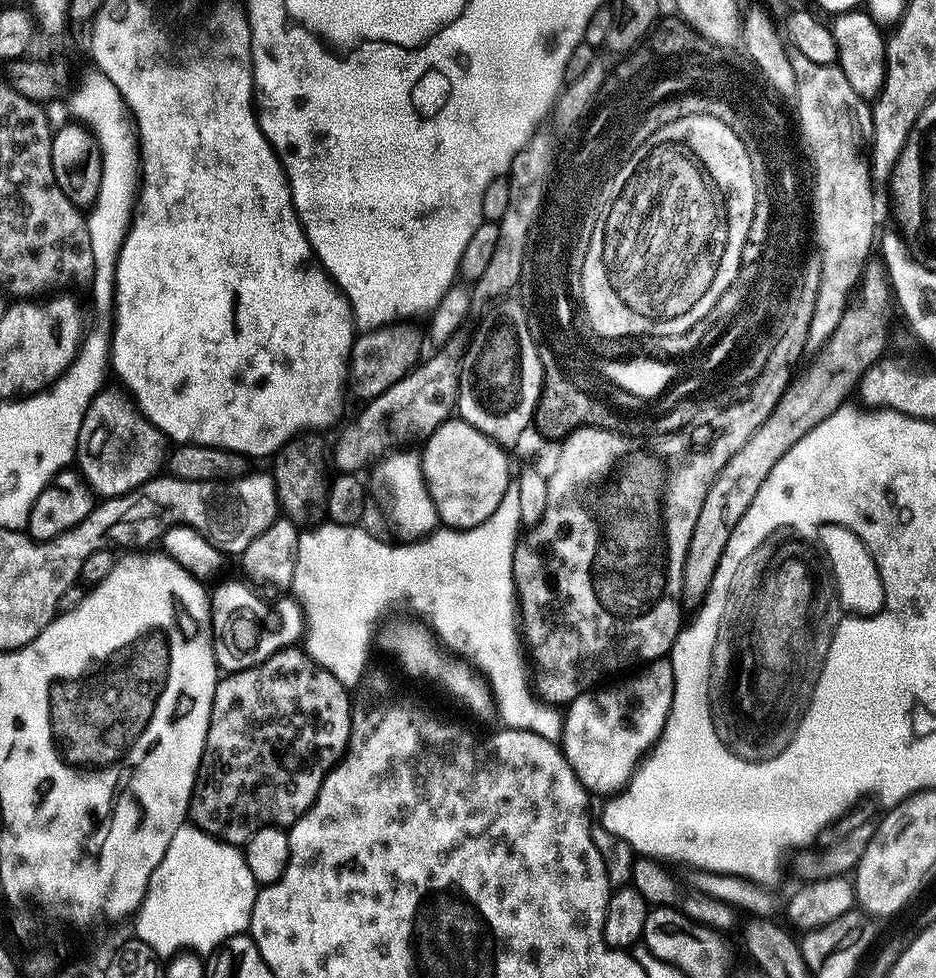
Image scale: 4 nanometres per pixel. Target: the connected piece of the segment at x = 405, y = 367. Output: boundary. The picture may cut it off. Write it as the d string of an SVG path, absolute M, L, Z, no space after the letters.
M389 326L375 328L357 335L352 342L352 352L346 365L346 388L359 402L378 398L394 382L398 382L406 373L411 372L421 359L420 336L412 326Z

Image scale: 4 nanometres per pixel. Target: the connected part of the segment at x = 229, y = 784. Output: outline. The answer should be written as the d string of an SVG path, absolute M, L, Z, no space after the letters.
M296 646L282 648L260 664L250 666L241 672L229 672L223 678L217 679L212 713L210 714L210 726L206 730L204 753L196 771L196 781L192 787L192 805L188 808L188 815L191 823L195 824L196 827L210 833L218 840L223 840L226 844L243 846L258 830L269 826L291 826L295 824L296 819L310 810L326 774L335 764L340 763L344 749L348 747L348 739L352 733L352 700L349 689L345 688L342 682L338 682L338 678L334 678L334 674L330 674L330 670L326 670L318 662L314 662L307 651L300 649L299 652L298 649L299 647Z

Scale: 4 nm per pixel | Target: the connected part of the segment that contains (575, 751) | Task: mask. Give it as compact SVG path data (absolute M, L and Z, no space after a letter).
M671 659L654 660L632 675L636 674L621 684L584 692L567 705L562 751L574 774L589 790L598 788L608 792L623 787L668 721L673 694Z

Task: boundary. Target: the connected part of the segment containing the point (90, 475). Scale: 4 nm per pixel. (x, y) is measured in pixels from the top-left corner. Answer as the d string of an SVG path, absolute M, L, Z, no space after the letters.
M101 390L89 404L78 430L74 464L97 497L121 496L161 471L166 460L166 437L140 413L127 395Z

